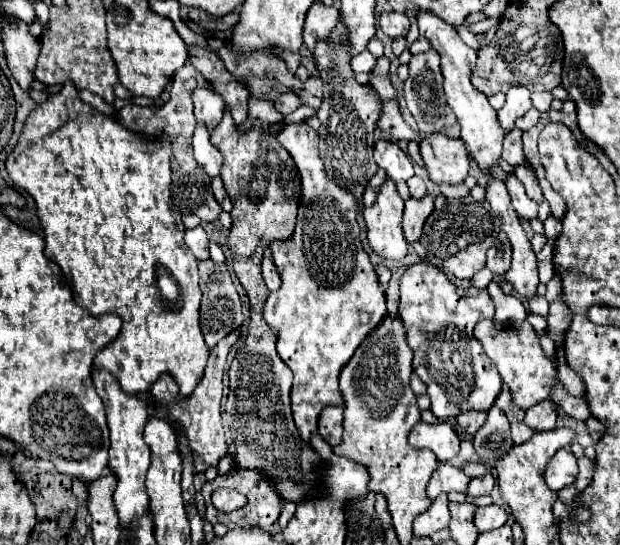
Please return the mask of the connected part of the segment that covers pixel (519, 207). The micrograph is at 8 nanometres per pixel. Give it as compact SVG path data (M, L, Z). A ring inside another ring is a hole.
M509 174L509 178L507 178L505 184L507 184L507 190L509 190L509 196L511 196L513 208L515 208L515 212L519 214L519 218L525 220L525 222L529 222L531 218L537 218L537 208L539 208L539 204L525 194L525 188L523 188L523 184L519 182L519 178L513 176L513 174Z

